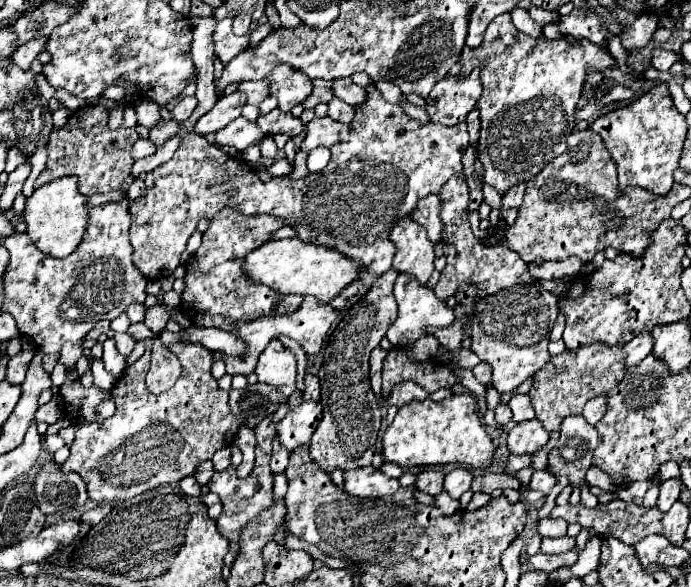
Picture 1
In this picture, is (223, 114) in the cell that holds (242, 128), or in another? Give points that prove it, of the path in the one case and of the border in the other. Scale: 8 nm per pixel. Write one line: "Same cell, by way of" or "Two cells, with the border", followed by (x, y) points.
Two cells, with the border (213, 136), (220, 129), (227, 127), (232, 121), (234, 121), (234, 119), (237, 119), (241, 116)

